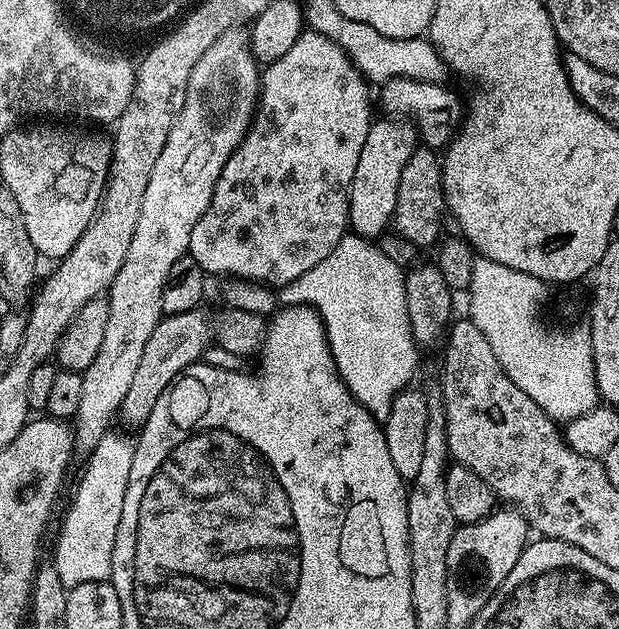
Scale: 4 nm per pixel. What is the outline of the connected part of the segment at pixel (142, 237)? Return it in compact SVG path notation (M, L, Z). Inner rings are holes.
M240 26L223 33L223 37L219 37L219 41L215 41L215 45L211 45L211 49L207 49L199 61L195 61L195 69L191 69L183 109L171 125L171 133L167 133L167 145L163 145L163 153L159 153L159 161L155 161L155 170L151 173L151 182L147 184L147 193L143 193L143 206L139 209L139 221L135 221L131 249L127 249L127 257L119 273L115 273L115 281L107 292L109 320L103 346L99 348L95 361L91 361L89 368L83 372L83 397L75 416L75 447L78 452L93 451L110 430L109 422L120 412L121 402L123 397L127 397L127 388L135 378L143 349L157 323L163 318L161 298L167 273L171 273L171 265L175 265L179 257L187 254L191 229L195 221L207 213L207 205L211 205L211 197L215 193L219 173L223 173L223 165L227 165L231 153L235 153L249 132L249 124L253 122L257 110L262 74L259 60L249 48L249 32Z

